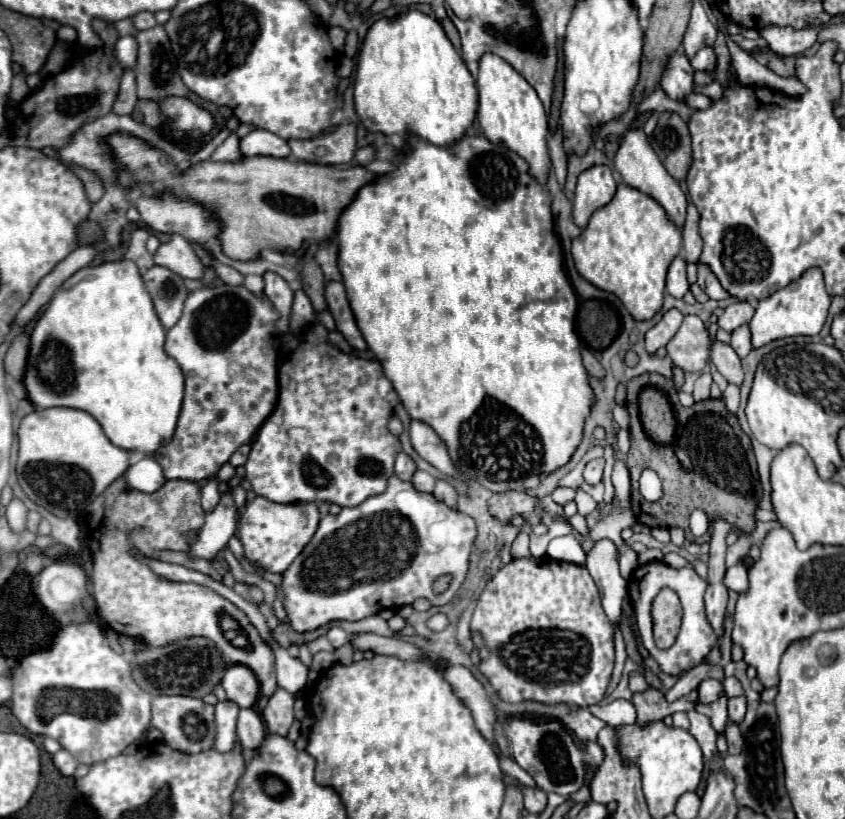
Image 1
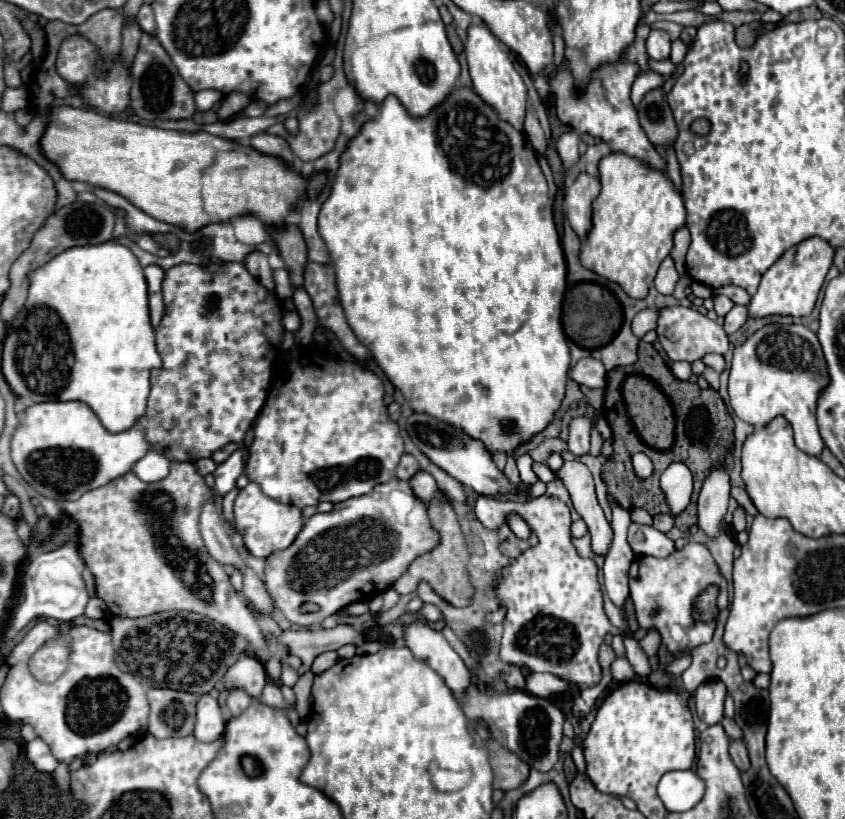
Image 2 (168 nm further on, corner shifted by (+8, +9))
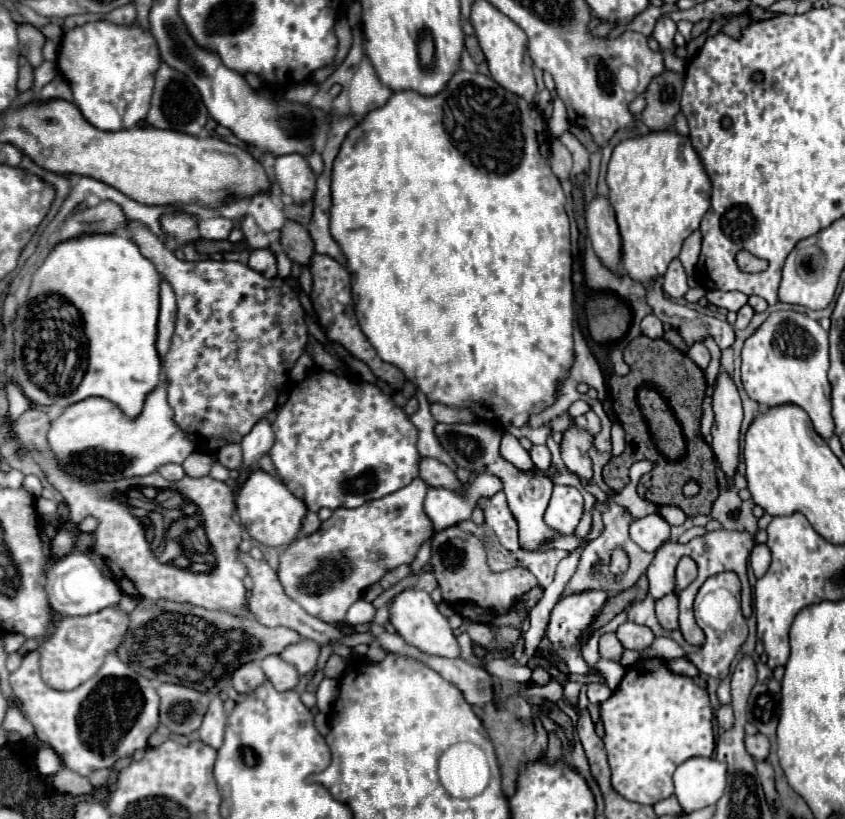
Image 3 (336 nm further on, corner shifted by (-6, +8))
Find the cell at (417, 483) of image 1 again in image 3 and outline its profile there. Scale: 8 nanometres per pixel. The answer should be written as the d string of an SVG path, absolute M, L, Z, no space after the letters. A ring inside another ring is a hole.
M477 475L469 487L461 489L431 487L425 497L425 513L431 517L435 531L457 525L471 517L471 511L481 497L493 497L501 487L497 477L487 475Z

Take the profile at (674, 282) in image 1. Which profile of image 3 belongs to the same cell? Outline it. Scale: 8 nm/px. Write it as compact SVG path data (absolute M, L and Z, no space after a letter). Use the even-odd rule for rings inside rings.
M679 259L671 261L667 273L661 279L661 285L663 285L665 293L669 293L673 299L683 297L687 293L687 289L689 289L689 285L687 285L687 273L685 273L685 269L683 269Z

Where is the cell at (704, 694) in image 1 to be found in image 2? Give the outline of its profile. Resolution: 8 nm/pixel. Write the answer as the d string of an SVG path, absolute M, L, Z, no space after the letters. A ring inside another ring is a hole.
M707 680L697 688L695 692L697 714L705 724L713 726L723 720L725 696L727 696L727 690L721 680Z

